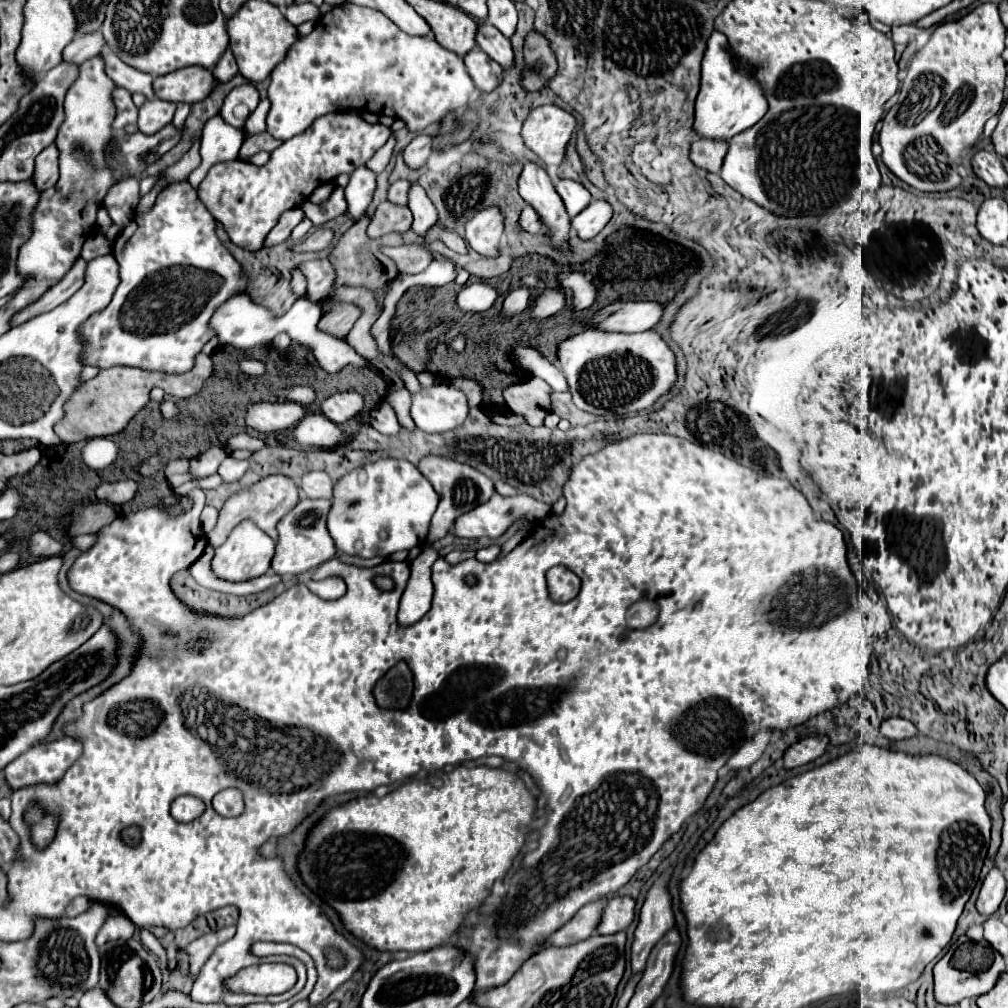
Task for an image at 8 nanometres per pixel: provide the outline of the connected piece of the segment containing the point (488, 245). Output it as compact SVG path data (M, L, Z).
M497 207L479 211L465 227L465 241L483 257L499 257L499 239L503 235L503 215Z

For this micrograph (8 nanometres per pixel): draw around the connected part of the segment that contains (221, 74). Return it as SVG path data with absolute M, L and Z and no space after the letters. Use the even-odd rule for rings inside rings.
M227 49L225 55L221 57L221 61L215 65L213 77L215 77L219 83L227 83L227 81L233 79L235 75L237 75L237 63L235 63L233 53Z

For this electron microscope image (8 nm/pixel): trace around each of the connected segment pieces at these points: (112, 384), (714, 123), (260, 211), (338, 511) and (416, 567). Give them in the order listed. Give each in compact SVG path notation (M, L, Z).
M205 353L197 355L197 363L193 371L187 371L185 375L137 371L135 367L109 367L105 371L99 371L93 379L81 383L73 391L73 395L65 403L63 419L55 425L55 433L61 435L63 443L75 443L75 441L93 439L93 437L115 435L123 431L125 425L135 417L135 413L141 411L149 403L149 391L153 387L161 387L165 393L175 395L175 397L189 397L189 395L199 393L201 385L211 375L211 371L213 371L213 363Z
M713 31L707 41L705 57L701 63L701 87L695 99L693 131L707 139L729 141L733 135L753 127L765 113L767 103L761 87L757 87L757 83L753 83L745 71L735 67L725 35Z
M329 113L319 117L301 135L281 143L263 167L241 159L213 165L199 185L199 199L223 223L235 245L257 251L263 247L267 233L277 225L281 213L305 203L319 185L333 181L339 173L365 165L389 135L389 127L367 123L361 113Z
M379 459L335 483L327 527L341 553L389 557L395 551L413 549L427 541L429 521L437 503L439 495L417 467L405 463L405 459Z
M425 543L419 557L413 559L413 571L409 585L403 593L401 607L399 607L399 623L411 625L413 621L419 621L431 607L433 599L433 583L429 583L429 571L433 561L437 561L439 553L431 543Z

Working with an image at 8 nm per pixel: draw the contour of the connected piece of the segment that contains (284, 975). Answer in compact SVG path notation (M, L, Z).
M263 963L241 969L233 979L227 979L227 987L239 993L275 995L289 991L297 981L297 973L285 963Z

